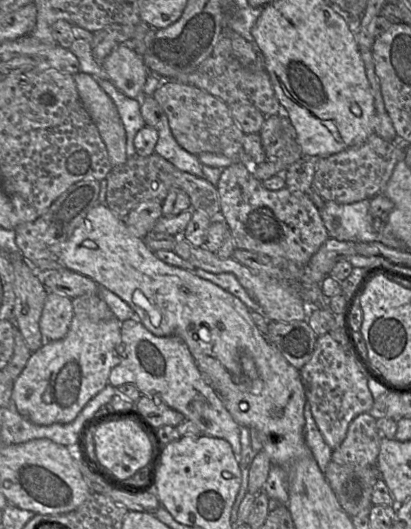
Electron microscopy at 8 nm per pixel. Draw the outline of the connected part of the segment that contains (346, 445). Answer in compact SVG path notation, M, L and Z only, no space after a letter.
M362 413L350 423L344 441L333 450L331 460L339 465L376 466L381 439L376 419Z

